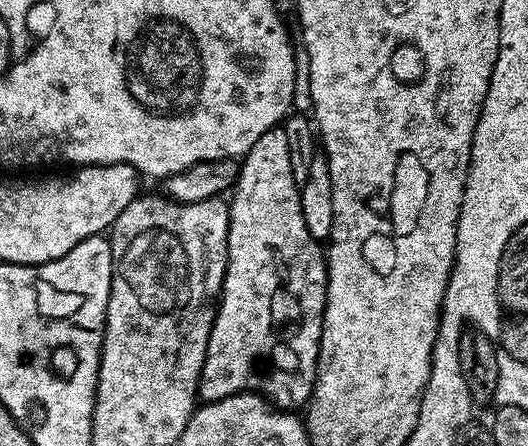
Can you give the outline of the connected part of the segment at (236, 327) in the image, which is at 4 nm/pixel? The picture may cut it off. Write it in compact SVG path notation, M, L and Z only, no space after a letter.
M276 128L265 132L248 154L243 155L239 168L239 179L236 180L229 194L229 236L227 237L227 271L223 277L221 297L217 302L215 323L209 332L207 355L203 365L203 375L199 377L199 398L204 403L216 402L225 396L254 392L263 395L272 406L288 412L299 412L311 400L315 387L315 369L319 359L323 313L327 307L327 260L320 239L313 237L309 228L305 228L305 216L301 216L300 183L295 181L293 168L289 164L289 144L285 141L285 132Z

